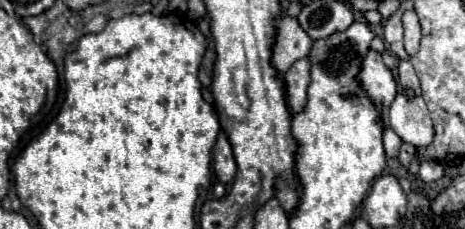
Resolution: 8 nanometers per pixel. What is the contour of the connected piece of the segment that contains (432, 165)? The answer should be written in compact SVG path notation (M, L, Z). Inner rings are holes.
M426 157L420 165L420 175L422 175L422 179L426 179L426 183L432 183L444 176L444 169L438 161Z

